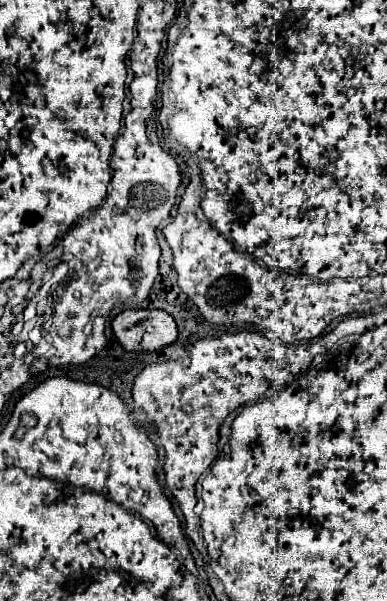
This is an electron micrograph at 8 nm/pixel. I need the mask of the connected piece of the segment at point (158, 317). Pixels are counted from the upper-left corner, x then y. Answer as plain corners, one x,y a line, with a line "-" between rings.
143,309
123,311
111,321
113,335
129,353
153,353
177,339
177,325
165,311

